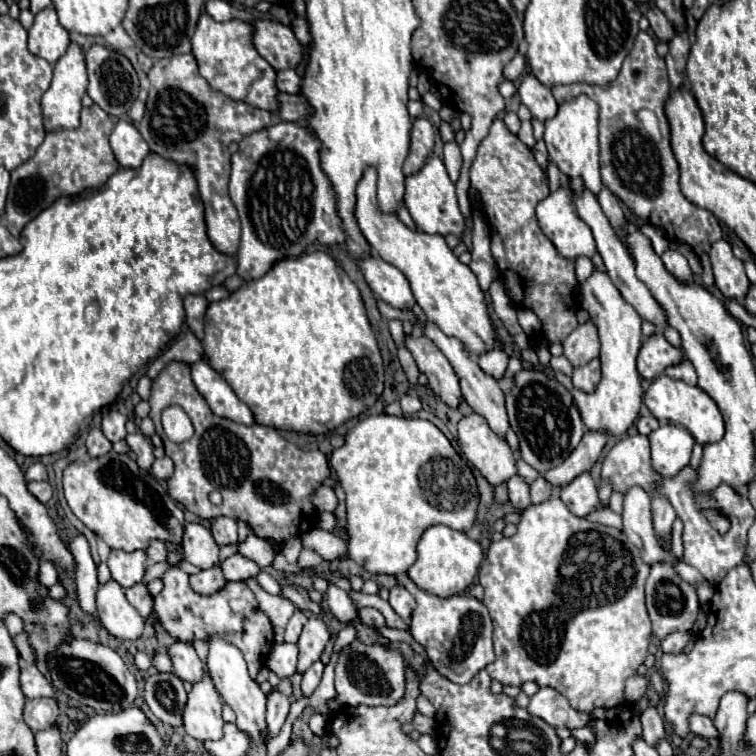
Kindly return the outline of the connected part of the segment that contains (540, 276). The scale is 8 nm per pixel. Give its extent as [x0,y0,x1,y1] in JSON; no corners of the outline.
[469,118,577,344]

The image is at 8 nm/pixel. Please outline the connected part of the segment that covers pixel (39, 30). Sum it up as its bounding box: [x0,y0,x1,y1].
[29,6,69,64]

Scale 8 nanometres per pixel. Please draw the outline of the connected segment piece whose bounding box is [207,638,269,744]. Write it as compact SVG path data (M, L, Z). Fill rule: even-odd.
M211 638L207 642L209 646L209 656L207 656L207 668L209 674L213 678L213 684L217 688L217 692L221 694L223 702L229 704L233 708L233 712L237 714L237 726L239 730L243 730L255 744L265 744L267 742L267 722L265 722L265 694L259 688L259 684L249 678L247 674L247 664L241 656L241 652L237 648L233 648L233 644L227 644L221 638Z

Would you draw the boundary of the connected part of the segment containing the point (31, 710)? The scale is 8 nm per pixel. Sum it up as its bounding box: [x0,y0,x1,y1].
[23,698,59,732]

